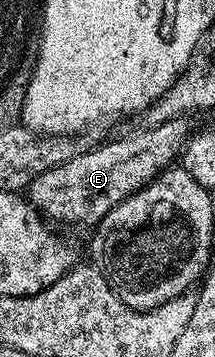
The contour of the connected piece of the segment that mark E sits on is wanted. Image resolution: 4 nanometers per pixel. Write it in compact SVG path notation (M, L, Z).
M184 119L168 120L155 128L141 130L138 136L121 136L118 140L109 140L98 148L90 147L83 154L71 158L71 162L63 162L63 166L55 166L44 172L42 176L33 179L27 189L27 199L46 221L57 224L89 224L96 226L119 202L128 196L134 196L140 188L145 188L156 180L166 168L174 163L173 160L182 155L187 144Z

